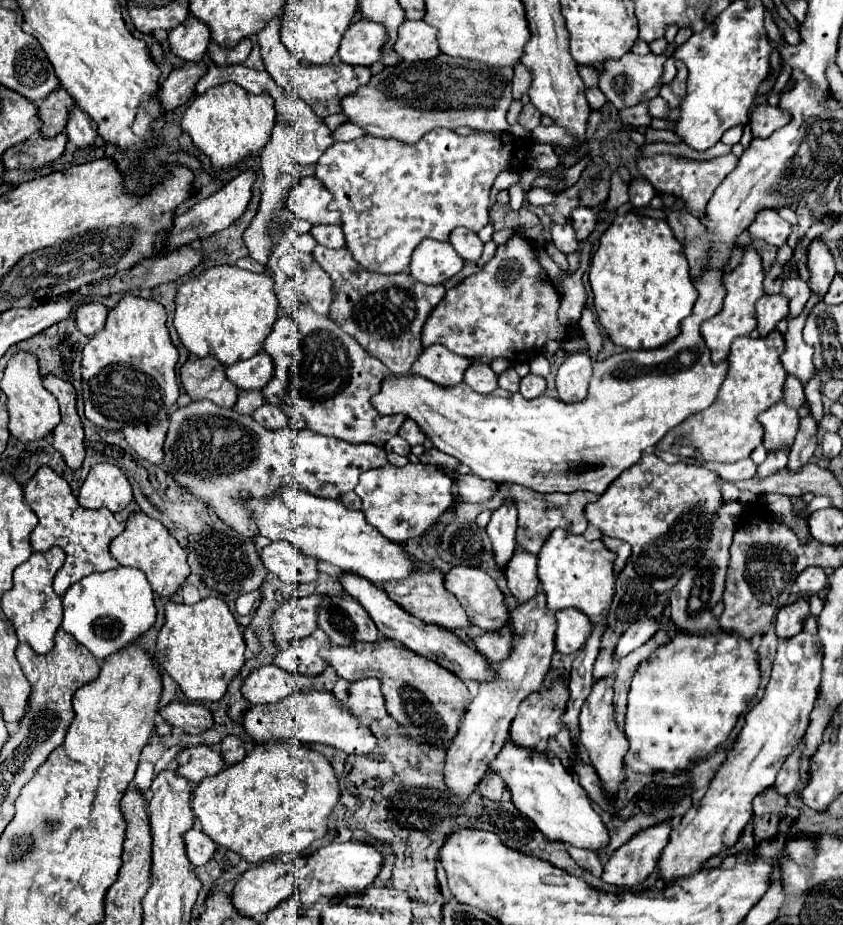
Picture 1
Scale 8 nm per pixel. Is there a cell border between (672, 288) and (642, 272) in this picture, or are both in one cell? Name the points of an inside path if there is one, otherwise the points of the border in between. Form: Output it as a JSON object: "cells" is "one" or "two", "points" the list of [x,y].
{"cells":"one","points":[[657,280]]}

